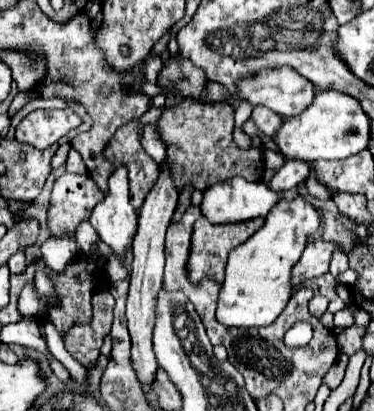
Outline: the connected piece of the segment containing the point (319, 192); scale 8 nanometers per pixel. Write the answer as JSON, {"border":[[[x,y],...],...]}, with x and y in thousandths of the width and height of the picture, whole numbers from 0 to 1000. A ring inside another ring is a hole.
{"border":[[[824,397],[829,406],[829,431],[818,440],[818,455],[824,460],[824,467],[832,477],[850,482],[856,487],[880,487],[882,484],[882,470],[880,465],[861,450],[850,448],[850,443],[842,436],[842,416],[834,404],[834,397]]]}

